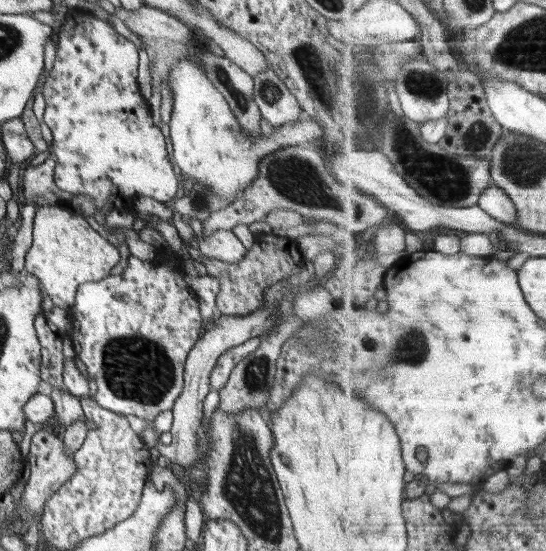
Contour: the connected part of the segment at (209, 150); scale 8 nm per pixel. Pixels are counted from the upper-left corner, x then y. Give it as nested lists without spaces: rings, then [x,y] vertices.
[[[187,55],[177,58],[166,77],[167,86],[173,92],[172,114],[170,117],[170,137],[173,144],[173,159],[178,173],[183,177],[188,175],[195,179],[195,182],[204,183],[212,195],[220,195],[224,200],[235,201],[235,197],[259,175],[258,163],[269,153],[273,153],[285,146],[310,145],[319,137],[323,137],[324,131],[306,112],[303,112],[296,121],[275,125],[275,134],[265,138],[263,134],[258,137],[244,131],[231,111],[227,100],[207,77],[207,73],[195,56]]]

